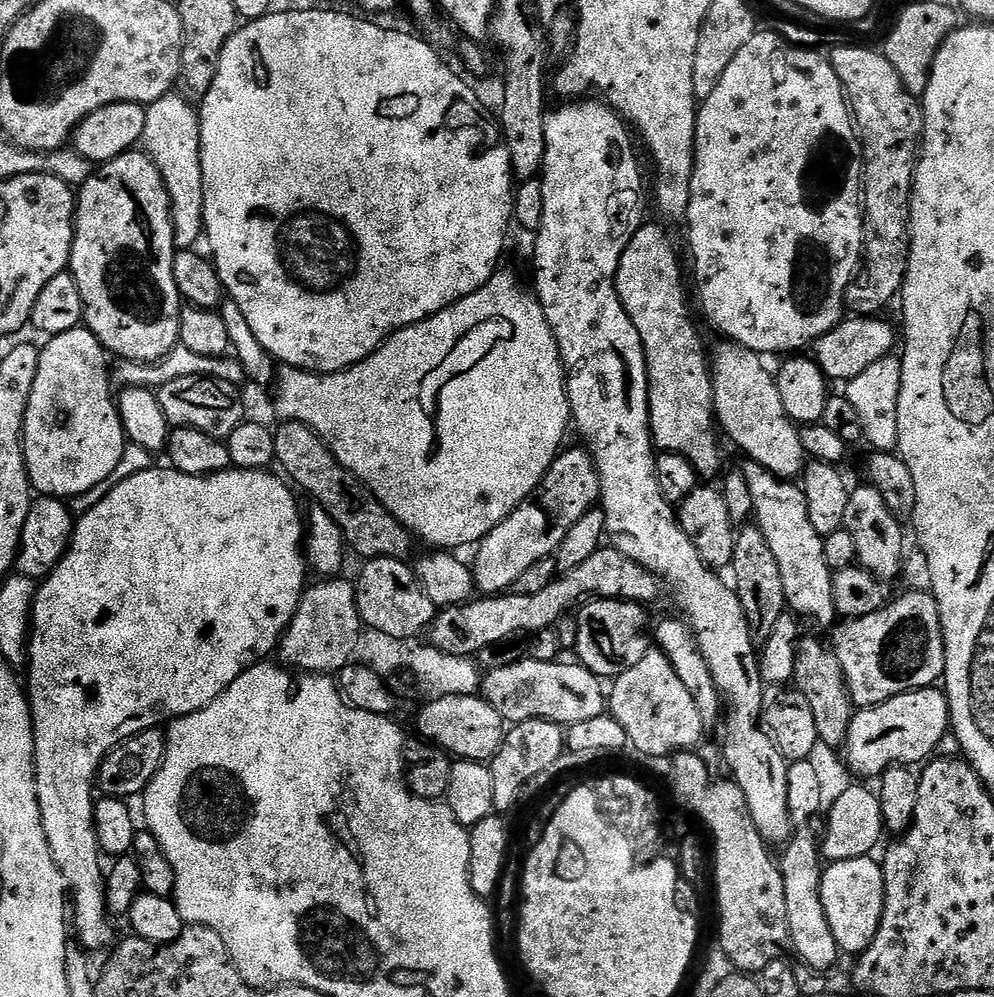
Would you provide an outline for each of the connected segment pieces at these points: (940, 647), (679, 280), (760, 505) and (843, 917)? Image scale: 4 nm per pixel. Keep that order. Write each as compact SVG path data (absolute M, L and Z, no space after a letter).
M931 591L908 592L897 600L896 597L889 599L884 607L874 610L872 614L853 616L845 619L843 623L835 629L837 632L834 655L842 666L848 693L857 709L873 708L875 704L886 702L903 692L931 688L943 677L944 635L940 625L940 611Z
M645 223L630 238L618 262L616 289L634 330L642 338L648 363L648 417L653 445L660 452L685 456L701 477L714 475L720 468L720 444L716 441L718 428L712 407L710 348L704 345L700 328L692 321L680 256L662 225Z
M745 463L742 471L746 486L750 486L750 498L754 498L754 522L766 534L766 542L778 562L778 574L782 574L782 590L787 607L797 617L809 616L820 624L835 625L838 620L832 585L832 569L826 566L824 537L810 524L807 499L803 487L792 480L782 480L760 464Z
M871 855L850 858L829 863L820 877L820 897L822 910L826 910L826 922L830 922L830 934L838 942L841 953L859 954L864 952L878 926L884 909L884 869L879 859Z

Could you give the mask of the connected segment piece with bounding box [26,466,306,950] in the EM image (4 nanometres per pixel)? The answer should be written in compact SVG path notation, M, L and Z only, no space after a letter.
M153 466L144 473L134 474L133 477L119 482L106 498L75 521L67 554L39 581L36 597L32 599L26 653L26 691L34 730L36 793L42 814L42 826L46 830L46 842L50 842L50 854L58 870L64 875L65 885L70 889L71 911L72 908L76 911L74 936L86 950L104 947L107 949L113 943L113 921L110 919L108 899L104 893L106 872L103 867L100 869L102 853L94 826L94 810L98 799L96 775L100 773L106 754L110 754L110 750L114 750L123 740L129 740L131 736L136 736L148 728L160 728L165 722L202 710L226 691L230 682L234 682L234 678L241 676L252 665L267 661L271 657L268 655L277 651L280 638L288 629L288 623L294 618L298 602L306 587L306 557L302 551L306 539L306 524L302 519L302 508L300 512L299 506L296 505L297 493L279 475L276 477L275 471L255 472L231 467L227 472L215 472L212 476L191 476L177 472L171 466L163 467Z

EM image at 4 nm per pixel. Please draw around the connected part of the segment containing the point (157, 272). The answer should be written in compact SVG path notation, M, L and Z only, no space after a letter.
M143 151L124 152L118 158L109 160L107 164L99 165L93 171L91 178L86 183L79 185L76 202L76 233L72 243L70 271L73 278L78 282L78 290L82 294L84 324L99 338L101 346L113 357L122 360L137 360L139 364L155 364L157 360L170 354L170 350L179 344L182 301L178 286L174 282L174 258L177 251L174 242L174 226L172 225L172 199L168 197L168 191L164 189L162 174L158 170L158 166L154 166L152 159Z

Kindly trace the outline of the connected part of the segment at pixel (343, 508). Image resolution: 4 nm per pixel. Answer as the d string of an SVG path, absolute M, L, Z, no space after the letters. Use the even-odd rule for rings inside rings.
M290 420L279 426L281 428L275 429L274 438L275 463L284 467L283 475L301 493L304 491L306 495L313 496L316 499L313 501L324 508L330 518L334 518L334 522L342 530L345 545L351 551L353 548L358 555L364 556L363 558L408 558L414 543L412 533L398 522L398 518L394 518L394 514L390 514L390 510L386 510L386 506L382 506L380 499L364 481L336 461L328 443L301 420Z

